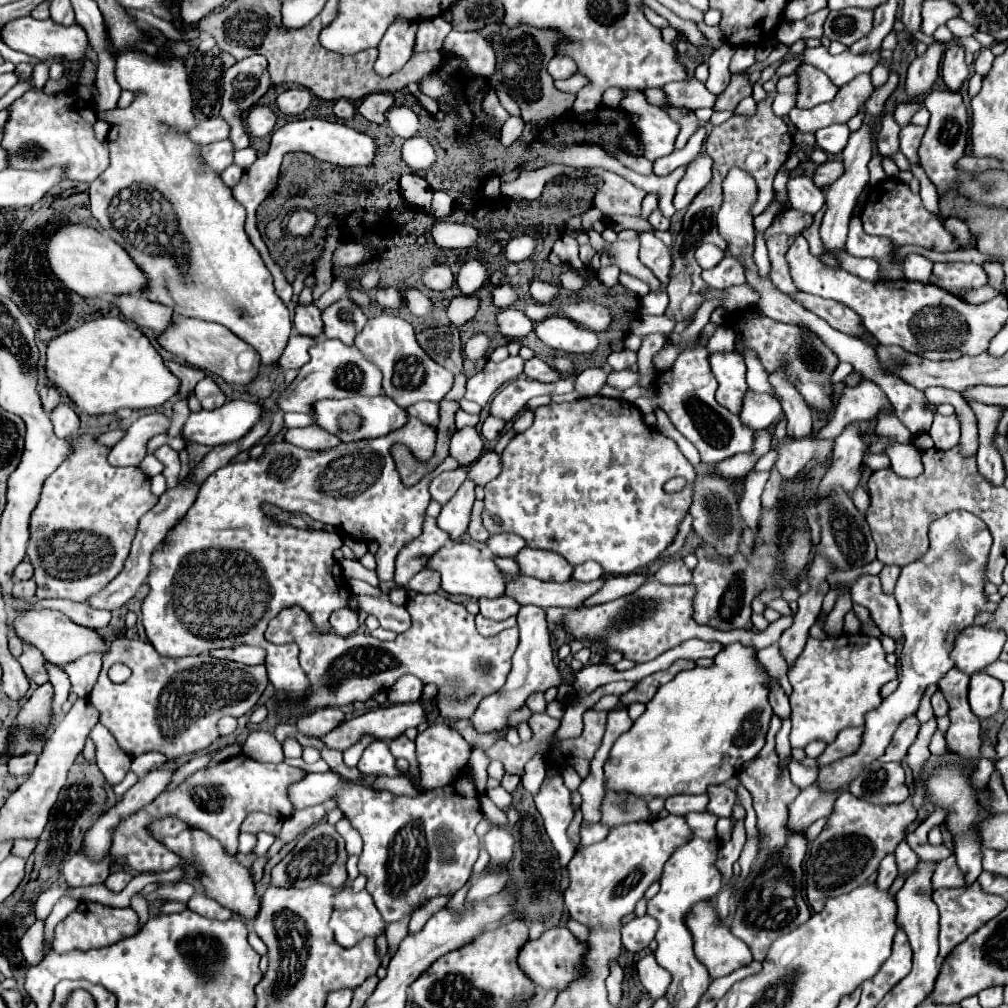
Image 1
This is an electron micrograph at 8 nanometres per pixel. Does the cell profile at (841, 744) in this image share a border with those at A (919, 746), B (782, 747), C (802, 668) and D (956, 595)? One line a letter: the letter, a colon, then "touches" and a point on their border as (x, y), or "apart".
A: apart
B: apart
C: touches (845, 728)
D: touches (849, 755)

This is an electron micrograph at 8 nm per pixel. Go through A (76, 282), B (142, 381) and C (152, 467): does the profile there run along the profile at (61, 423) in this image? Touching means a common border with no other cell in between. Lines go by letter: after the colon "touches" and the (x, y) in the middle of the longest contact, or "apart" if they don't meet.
A: apart
B: touches (73, 406)
C: apart

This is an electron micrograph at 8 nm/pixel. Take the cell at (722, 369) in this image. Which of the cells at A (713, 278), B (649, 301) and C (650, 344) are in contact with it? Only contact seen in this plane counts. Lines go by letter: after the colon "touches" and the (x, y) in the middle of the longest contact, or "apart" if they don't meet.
A: apart
B: apart
C: apart

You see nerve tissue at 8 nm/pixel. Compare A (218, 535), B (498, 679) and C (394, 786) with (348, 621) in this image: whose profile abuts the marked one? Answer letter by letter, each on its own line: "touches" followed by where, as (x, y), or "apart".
A: touches (330, 616)
B: touches (342, 634)
C: apart

